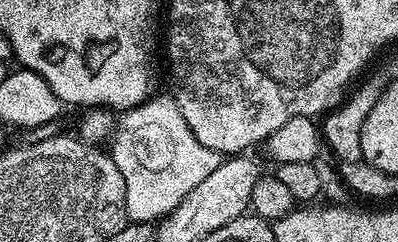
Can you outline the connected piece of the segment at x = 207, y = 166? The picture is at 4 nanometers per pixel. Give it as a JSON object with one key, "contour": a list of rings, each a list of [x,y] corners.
{"contour":[[[153,95],[137,107],[124,110],[116,120],[109,152],[125,180],[126,213],[133,223],[153,223],[166,217],[223,160],[222,154],[198,143],[169,95]]]}

